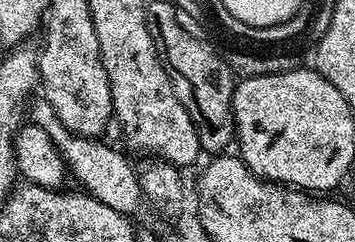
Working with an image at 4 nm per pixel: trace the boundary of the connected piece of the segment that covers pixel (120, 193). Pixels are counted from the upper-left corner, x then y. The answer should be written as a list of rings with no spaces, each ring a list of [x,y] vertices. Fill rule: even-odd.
[[[38,98],[32,106],[33,125],[42,128],[53,144],[58,148],[58,152],[63,156],[65,167],[69,173],[78,180],[79,186],[86,191],[92,198],[98,199],[100,203],[113,208],[120,214],[132,216],[143,203],[144,195],[139,184],[138,175],[133,169],[127,158],[118,150],[102,142],[103,139],[77,136],[73,134],[61,122],[51,104],[46,99]]]

